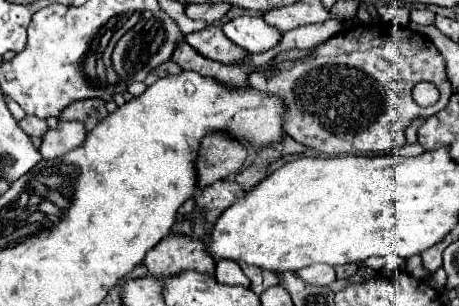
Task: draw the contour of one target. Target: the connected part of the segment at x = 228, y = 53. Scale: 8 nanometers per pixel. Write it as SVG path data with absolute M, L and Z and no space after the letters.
M206 27L196 33L186 35L186 43L192 45L200 55L220 61L220 63L242 63L242 59L248 55L238 45L232 45L228 37L224 37L220 27Z

